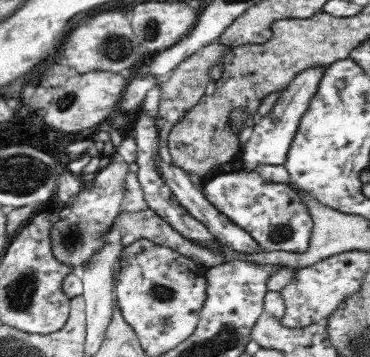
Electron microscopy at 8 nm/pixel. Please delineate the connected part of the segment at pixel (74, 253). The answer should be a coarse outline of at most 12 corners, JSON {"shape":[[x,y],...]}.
{"shape":[[111,156],[54,222],[54,254],[79,270],[106,242],[130,163]]}

